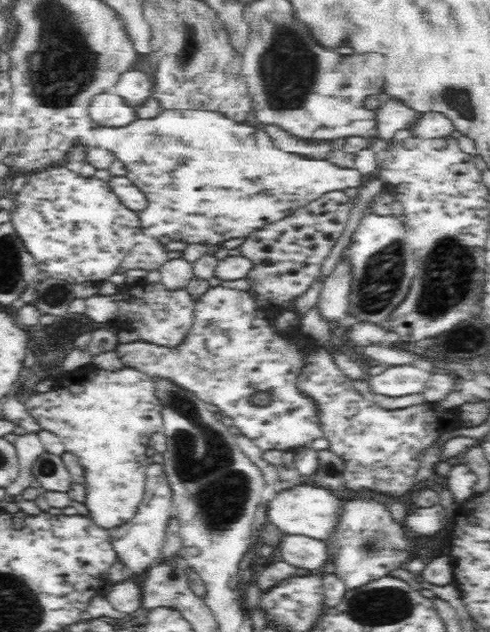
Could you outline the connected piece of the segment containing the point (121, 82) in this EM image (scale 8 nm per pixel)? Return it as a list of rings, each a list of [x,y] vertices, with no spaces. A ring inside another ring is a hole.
[[[130,70],[121,73],[111,92],[120,97],[127,107],[143,105],[144,101],[151,97],[152,84],[150,78],[145,77],[144,70]]]

